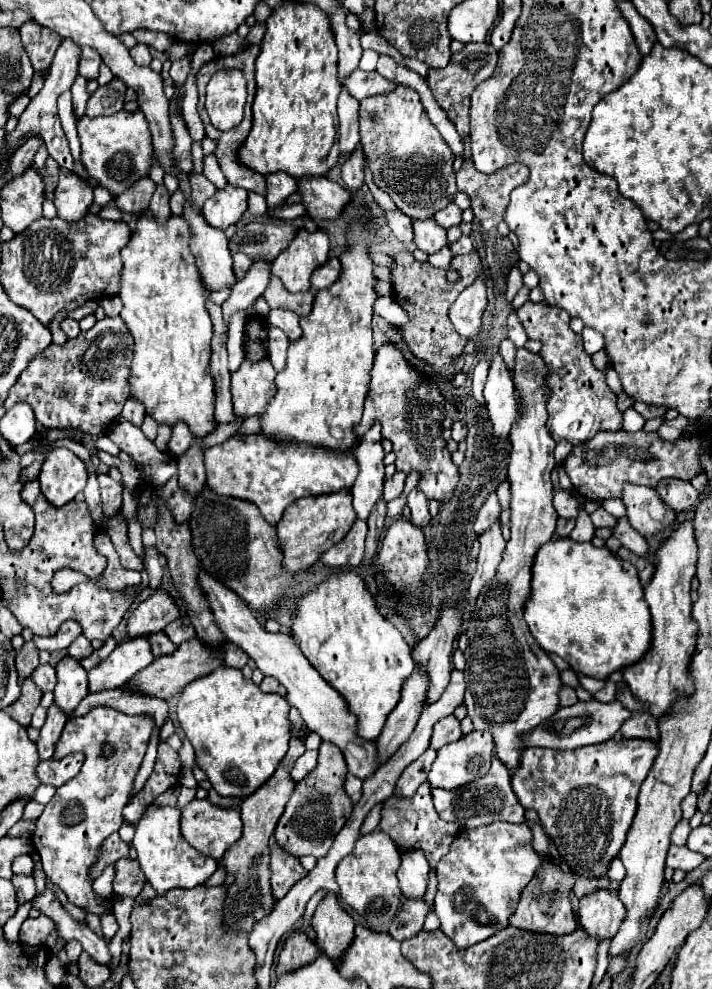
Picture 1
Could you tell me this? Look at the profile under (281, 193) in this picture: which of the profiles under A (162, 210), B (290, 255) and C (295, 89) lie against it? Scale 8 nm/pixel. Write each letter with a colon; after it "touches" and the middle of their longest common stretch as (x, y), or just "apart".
A: apart
B: apart
C: touches (284, 173)

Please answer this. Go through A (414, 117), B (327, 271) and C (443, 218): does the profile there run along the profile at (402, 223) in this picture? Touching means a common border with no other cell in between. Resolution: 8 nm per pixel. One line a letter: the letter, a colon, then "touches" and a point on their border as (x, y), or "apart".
A: touches (406, 214)
B: apart
C: apart

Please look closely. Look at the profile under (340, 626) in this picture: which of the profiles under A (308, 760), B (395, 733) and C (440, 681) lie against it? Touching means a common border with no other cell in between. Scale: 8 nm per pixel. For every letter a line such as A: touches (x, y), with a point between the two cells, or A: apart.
A: apart
B: touches (396, 704)
C: touches (411, 657)

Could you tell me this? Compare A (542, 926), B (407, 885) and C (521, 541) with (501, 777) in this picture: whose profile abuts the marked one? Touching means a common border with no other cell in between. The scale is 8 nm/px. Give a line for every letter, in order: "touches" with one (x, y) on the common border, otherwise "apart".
A: touches (551, 859)
B: apart
C: touches (502, 762)

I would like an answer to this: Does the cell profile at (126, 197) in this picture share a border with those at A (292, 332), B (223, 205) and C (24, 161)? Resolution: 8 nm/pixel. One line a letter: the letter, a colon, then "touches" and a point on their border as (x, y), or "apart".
A: apart
B: apart
C: apart

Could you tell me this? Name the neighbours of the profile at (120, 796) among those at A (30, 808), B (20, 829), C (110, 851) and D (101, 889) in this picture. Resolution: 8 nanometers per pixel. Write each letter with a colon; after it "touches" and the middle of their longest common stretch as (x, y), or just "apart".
A: touches (41, 813)
B: touches (33, 829)
C: touches (99, 854)
D: touches (96, 893)

